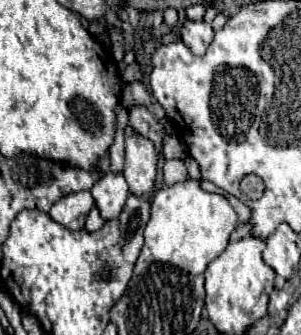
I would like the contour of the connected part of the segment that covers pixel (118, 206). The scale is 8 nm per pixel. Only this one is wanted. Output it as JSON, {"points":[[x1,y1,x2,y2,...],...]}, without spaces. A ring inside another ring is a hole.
{"points":[[106,173,102,179,98,179,94,183,94,187,90,189,96,207,100,211,100,217,104,221,112,221,120,215,126,197,128,197,128,185,126,179,122,175,114,175,114,173]]}

